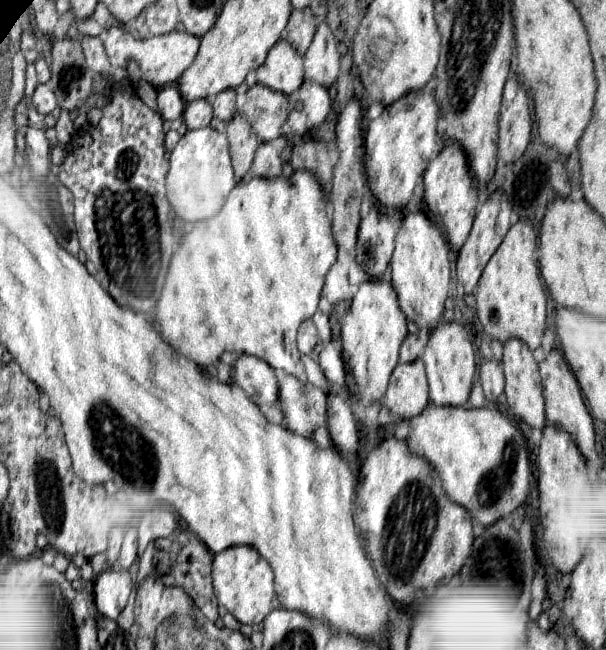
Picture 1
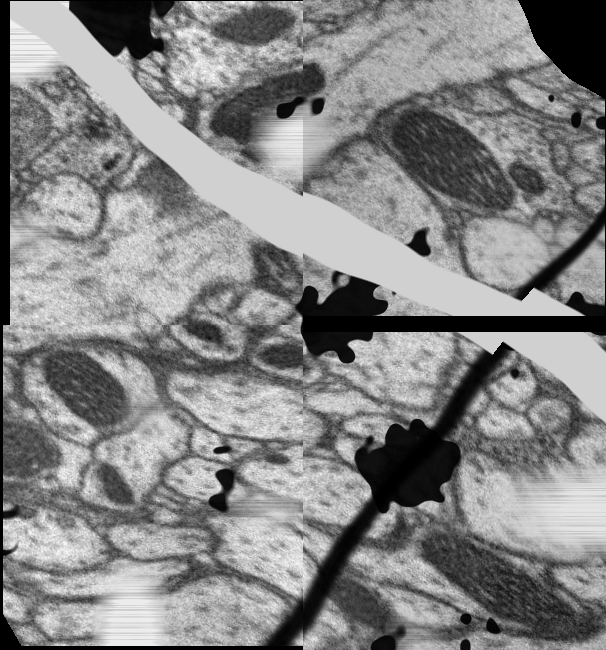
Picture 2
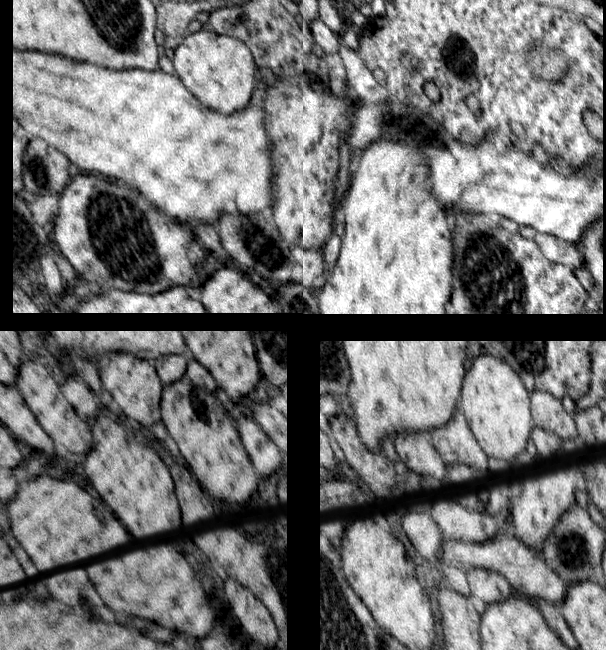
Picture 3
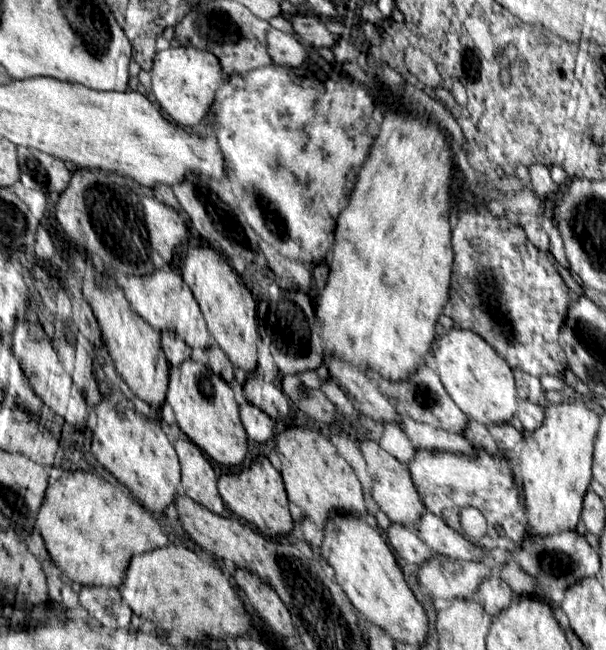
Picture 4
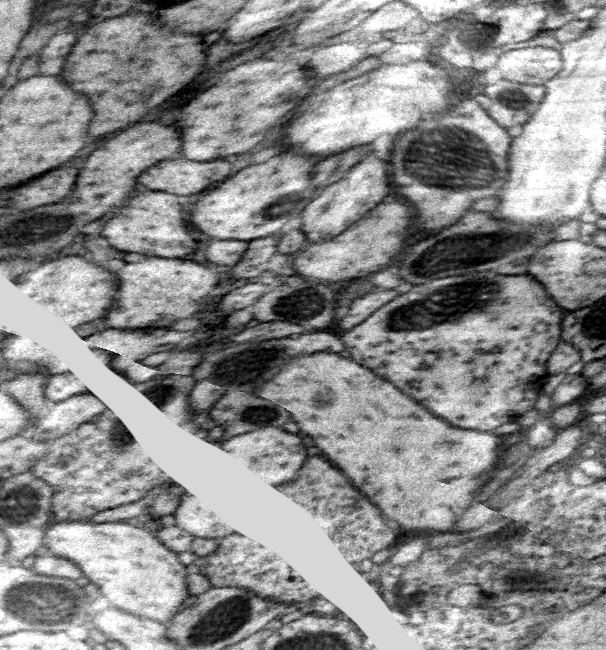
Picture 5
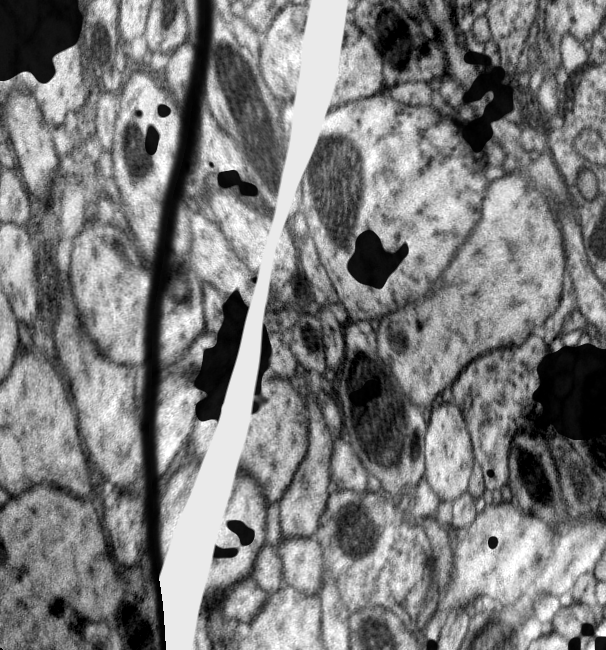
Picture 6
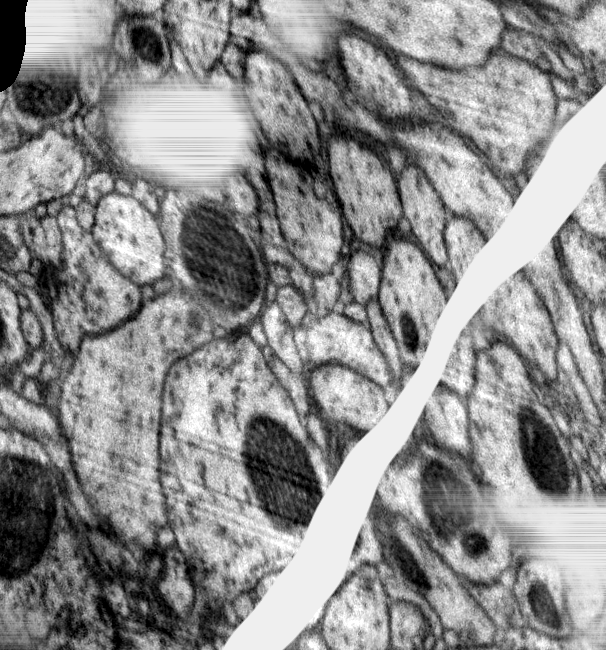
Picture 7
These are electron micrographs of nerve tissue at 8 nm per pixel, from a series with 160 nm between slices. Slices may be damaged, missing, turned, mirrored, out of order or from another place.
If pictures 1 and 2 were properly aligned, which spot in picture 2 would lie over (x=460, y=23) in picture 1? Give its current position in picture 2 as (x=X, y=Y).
(x=534, y=587)

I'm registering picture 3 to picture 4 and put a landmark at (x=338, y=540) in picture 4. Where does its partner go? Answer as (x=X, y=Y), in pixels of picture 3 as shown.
(x=345, y=532)

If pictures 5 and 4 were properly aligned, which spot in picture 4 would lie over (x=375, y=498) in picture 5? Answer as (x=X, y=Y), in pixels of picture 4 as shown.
(x=456, y=234)

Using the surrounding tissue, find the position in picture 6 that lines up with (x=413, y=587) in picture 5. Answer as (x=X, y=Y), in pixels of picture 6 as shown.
(x=592, y=323)

